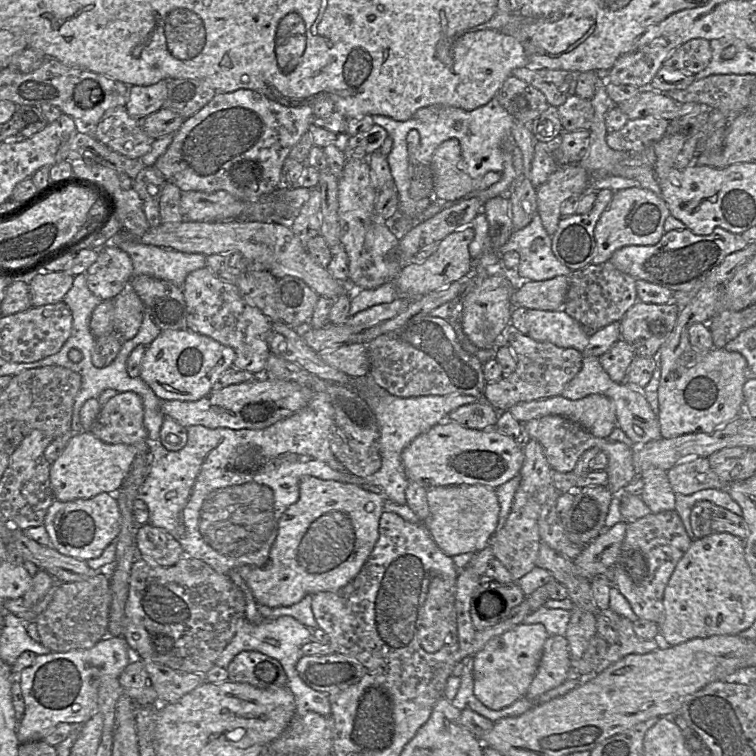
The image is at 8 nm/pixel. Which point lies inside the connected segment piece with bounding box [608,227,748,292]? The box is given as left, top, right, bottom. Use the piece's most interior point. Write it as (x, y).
(681, 259)

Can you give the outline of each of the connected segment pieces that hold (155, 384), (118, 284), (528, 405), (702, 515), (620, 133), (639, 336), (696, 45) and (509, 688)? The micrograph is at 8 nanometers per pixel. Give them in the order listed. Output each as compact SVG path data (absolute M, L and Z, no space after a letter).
M184 330L161 331L148 346L141 362L139 378L161 401L196 401L212 391L213 384L236 358L235 351L210 337Z
M112 244L98 249L97 260L86 271L88 289L101 301L113 300L132 277L132 259Z
M593 394L579 400L569 400L562 395L549 397L530 402L520 402L510 408L512 416L525 425L532 419L547 415L559 415L578 423L585 430L598 438L608 438L617 425L617 416L614 403L604 395Z
M710 501L698 502L693 507L690 522L697 539L715 533L729 533L744 541L749 536L749 527L743 517Z
M655 116L628 119L618 131L608 133L607 145L613 150L641 152L653 147L667 132L670 121Z
M637 301L620 321L621 338L634 350L636 356L658 356L661 347L670 338L678 319L680 307L673 301L667 304L652 304Z
M695 38L676 48L664 61L663 66L696 74L709 64L711 57L709 40Z
M518 624L490 639L473 656L473 692L476 698L489 709L500 710L525 697L548 637L543 624Z

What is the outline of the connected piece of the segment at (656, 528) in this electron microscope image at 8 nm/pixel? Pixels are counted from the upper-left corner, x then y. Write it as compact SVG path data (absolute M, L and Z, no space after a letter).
M676 510L652 513L627 522L625 539L617 562L611 570L611 584L628 600L639 619L657 624L664 621L664 590L677 563L691 543Z

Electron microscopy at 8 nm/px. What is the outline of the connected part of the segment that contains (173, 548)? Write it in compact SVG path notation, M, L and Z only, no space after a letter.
M150 523L137 525L135 544L142 557L163 567L176 564L185 554L179 542L170 533Z

